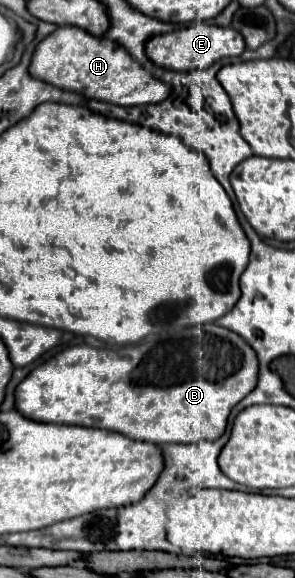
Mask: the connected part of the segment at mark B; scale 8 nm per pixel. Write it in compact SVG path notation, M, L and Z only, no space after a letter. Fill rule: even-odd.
M214 323L212 333L206 333L202 327L186 327L170 339L154 341L154 345L144 341L120 349L96 349L90 345L68 347L36 367L16 387L16 409L28 419L40 423L98 427L158 445L196 443L202 439L214 441L222 437L232 407L256 387L258 371L256 351L252 351L252 347L238 333Z

